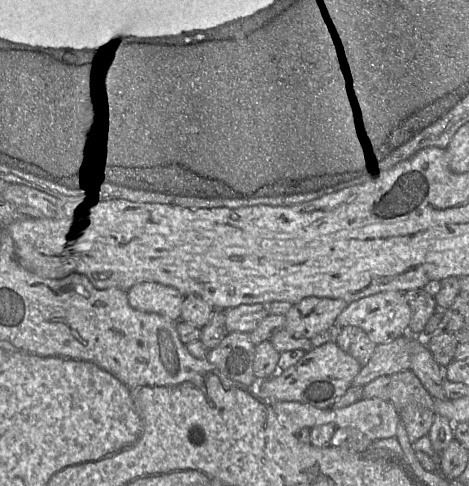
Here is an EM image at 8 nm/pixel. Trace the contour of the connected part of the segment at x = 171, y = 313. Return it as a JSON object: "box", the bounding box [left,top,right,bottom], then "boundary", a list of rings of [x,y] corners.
{"box":[127,282,184,322],"boundary":[[[141,282],[127,290],[129,304],[140,311],[157,313],[174,322],[181,320],[184,295],[158,282]]]}

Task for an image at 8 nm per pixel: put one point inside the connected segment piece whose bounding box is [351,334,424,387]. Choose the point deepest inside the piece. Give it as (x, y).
(387, 359)

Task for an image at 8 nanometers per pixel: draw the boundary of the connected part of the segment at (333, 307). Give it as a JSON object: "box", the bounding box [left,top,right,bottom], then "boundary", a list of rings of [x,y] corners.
{"box":[285,298,348,339],"boundary":[[[304,298],[285,315],[285,330],[294,338],[312,339],[336,325],[337,317],[348,304],[343,299]]]}

